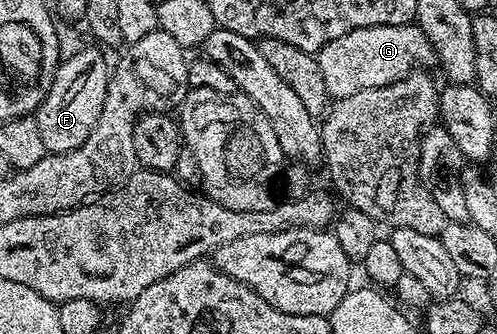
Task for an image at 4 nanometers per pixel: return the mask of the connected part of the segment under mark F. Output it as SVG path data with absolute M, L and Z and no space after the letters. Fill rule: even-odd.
M77 50L70 58L68 55L58 65L51 88L35 111L39 136L43 136L43 144L50 154L79 148L91 136L91 128L99 124L99 112L103 112L103 100L107 100L111 66L105 63L102 51L97 50Z

